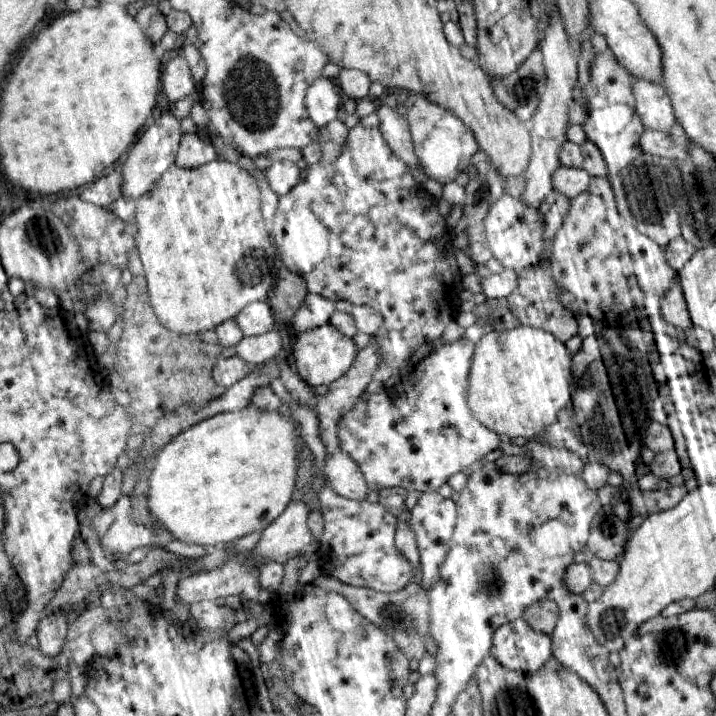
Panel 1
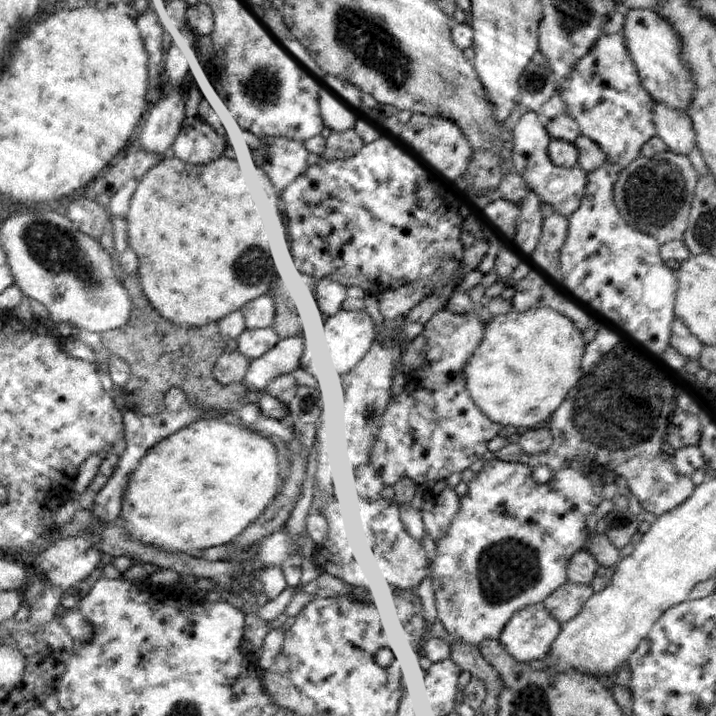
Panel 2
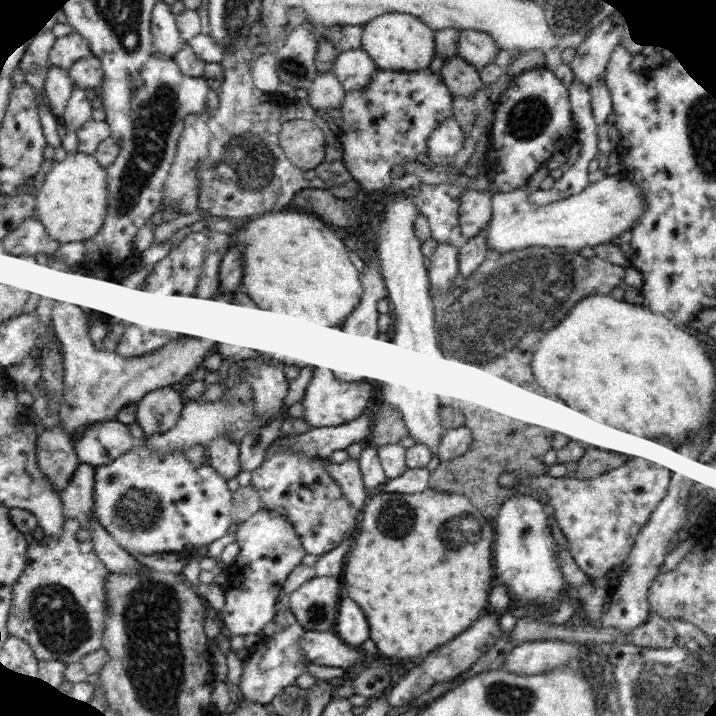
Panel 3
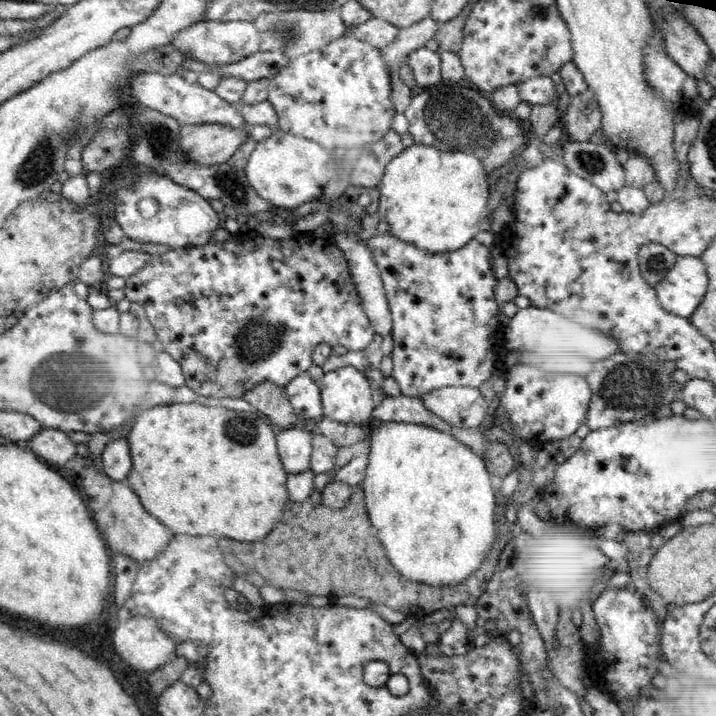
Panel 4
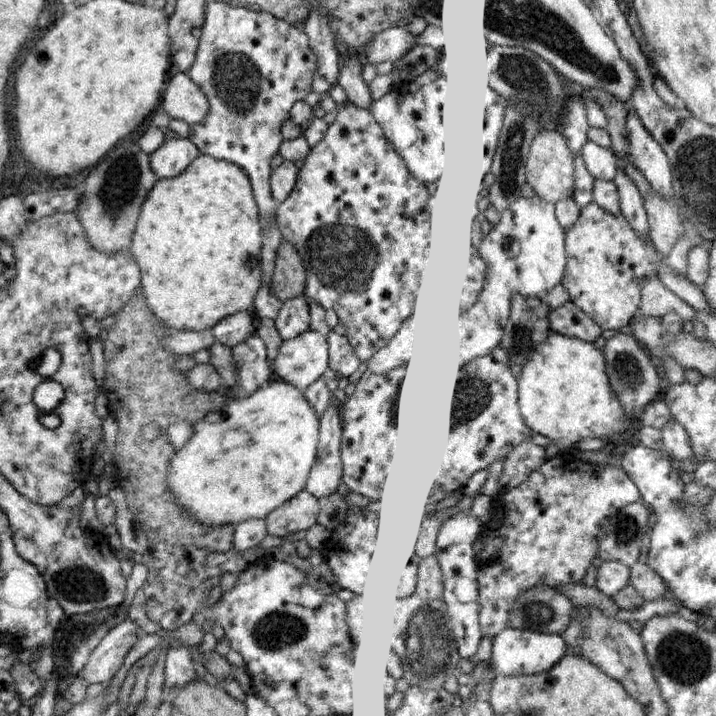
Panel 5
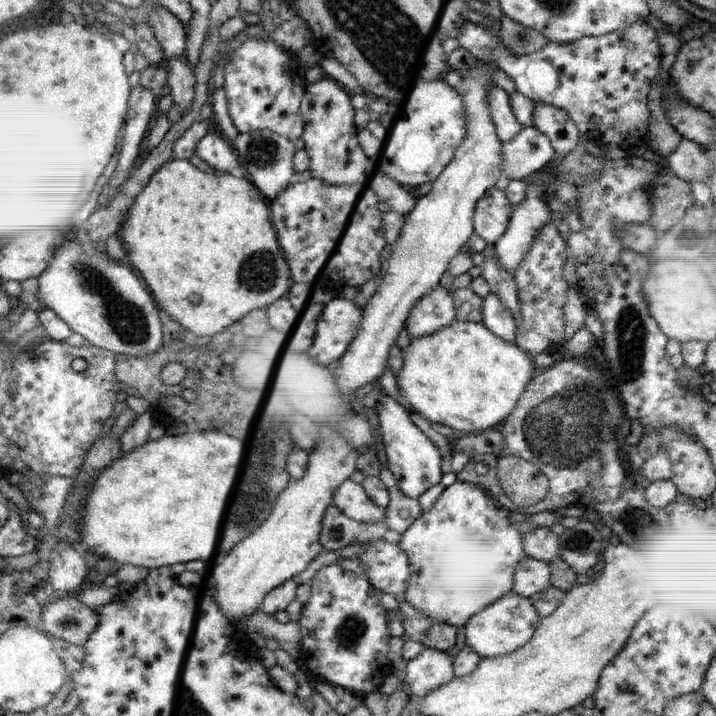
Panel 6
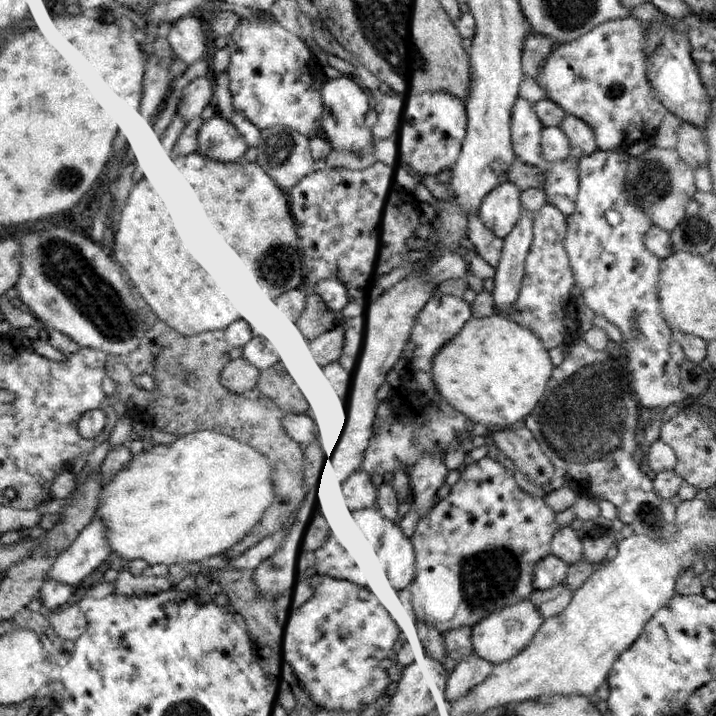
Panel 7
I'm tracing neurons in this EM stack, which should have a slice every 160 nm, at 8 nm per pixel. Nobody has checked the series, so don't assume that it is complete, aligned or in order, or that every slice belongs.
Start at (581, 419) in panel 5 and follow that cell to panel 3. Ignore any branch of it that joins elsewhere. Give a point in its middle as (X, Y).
(296, 270)

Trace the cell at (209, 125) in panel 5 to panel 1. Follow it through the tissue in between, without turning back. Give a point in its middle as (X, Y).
(258, 71)

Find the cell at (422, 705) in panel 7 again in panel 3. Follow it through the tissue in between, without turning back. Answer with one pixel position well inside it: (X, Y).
(477, 47)

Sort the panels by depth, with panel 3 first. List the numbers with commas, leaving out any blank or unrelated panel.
3, 6, 7, 2, 1, 4, 5

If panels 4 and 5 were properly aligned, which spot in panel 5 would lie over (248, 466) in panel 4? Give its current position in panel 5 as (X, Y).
(214, 282)

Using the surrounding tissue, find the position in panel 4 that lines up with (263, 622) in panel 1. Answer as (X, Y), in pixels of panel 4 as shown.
(584, 524)

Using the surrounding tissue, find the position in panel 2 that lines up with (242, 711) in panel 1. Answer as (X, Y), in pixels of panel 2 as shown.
(236, 712)

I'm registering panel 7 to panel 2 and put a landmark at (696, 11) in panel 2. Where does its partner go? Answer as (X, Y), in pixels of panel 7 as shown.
(696, 3)

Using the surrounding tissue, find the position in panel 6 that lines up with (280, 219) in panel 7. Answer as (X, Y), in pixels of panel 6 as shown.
(264, 230)

